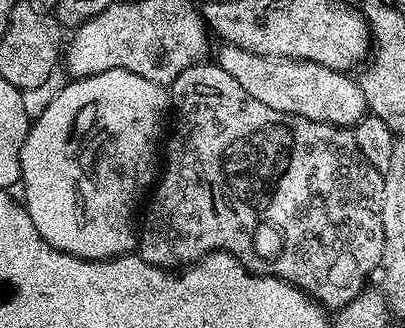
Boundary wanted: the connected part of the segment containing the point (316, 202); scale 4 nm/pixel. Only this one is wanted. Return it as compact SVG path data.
M215 63L205 64L187 67L168 86L173 138L169 146L168 141L164 146L163 172L143 209L136 252L147 263L170 271L188 267L209 253L230 253L249 270L253 266L249 255L253 221L259 211L275 209L275 221L285 229L289 239L285 257L281 261L279 257L273 259L279 275L285 275L287 283L293 279L294 287L302 289L322 309L343 308L366 288L369 265L377 267L381 263L382 170L363 159L348 128L303 119L287 111L271 111L259 99L251 99L227 71Z

